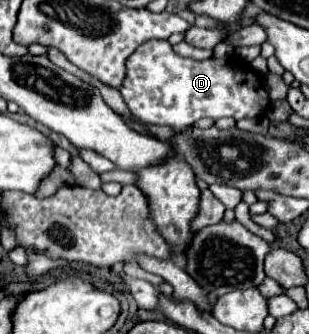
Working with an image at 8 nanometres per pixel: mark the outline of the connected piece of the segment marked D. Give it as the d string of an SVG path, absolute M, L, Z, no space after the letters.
M150 40L144 42L126 62L126 78L124 84L120 88L122 98L126 100L130 112L134 116L138 116L142 122L148 124L160 124L160 126L170 126L174 130L182 130L184 126L192 126L194 122L198 122L204 116L210 116L214 120L230 116L230 118L256 118L260 114L264 114L270 106L268 94L264 90L264 80L260 74L256 72L234 72L228 68L226 60L216 60L216 58L208 58L208 60L192 60L192 58L182 58L178 56L172 46L166 40Z

